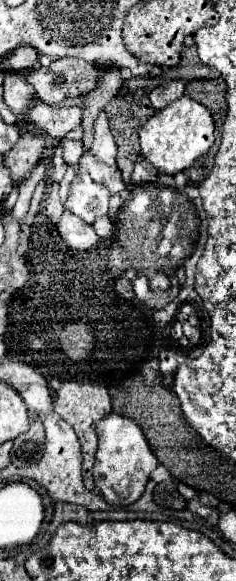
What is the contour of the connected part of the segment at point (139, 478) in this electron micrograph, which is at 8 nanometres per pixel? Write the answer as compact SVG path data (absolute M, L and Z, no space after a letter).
M111 412L111 416L105 416L97 422L97 452L95 452L95 464L93 464L93 482L101 490L103 498L109 504L117 506L129 506L139 500L139 496L145 490L145 484L149 480L149 474L157 468L157 458L151 452L141 428L125 416L119 416Z

